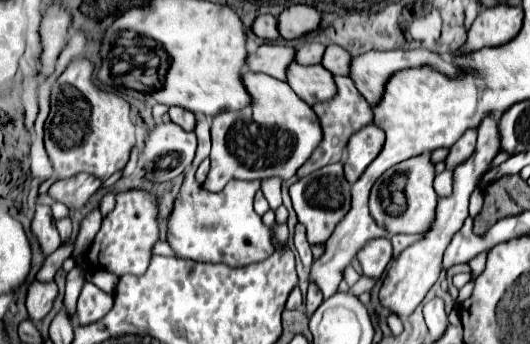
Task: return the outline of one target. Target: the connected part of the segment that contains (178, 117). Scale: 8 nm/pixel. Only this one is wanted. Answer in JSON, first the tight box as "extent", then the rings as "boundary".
{"extent":[169,106,197,132],"boundary":[[[173,106],[173,108],[169,108],[169,116],[171,116],[171,120],[173,120],[175,124],[179,124],[183,130],[187,130],[187,132],[195,130],[197,118],[195,118],[195,114],[193,114],[193,112],[189,112],[189,110],[183,110],[183,108],[177,108],[177,106]]]}

